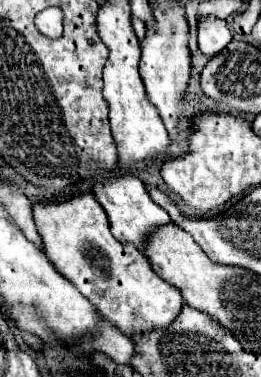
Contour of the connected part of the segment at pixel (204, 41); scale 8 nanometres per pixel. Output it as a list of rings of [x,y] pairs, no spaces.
[[[210,16],[198,22],[198,44],[200,52],[206,58],[220,54],[220,50],[224,50],[230,42],[232,42],[232,32],[228,30],[224,20]]]

